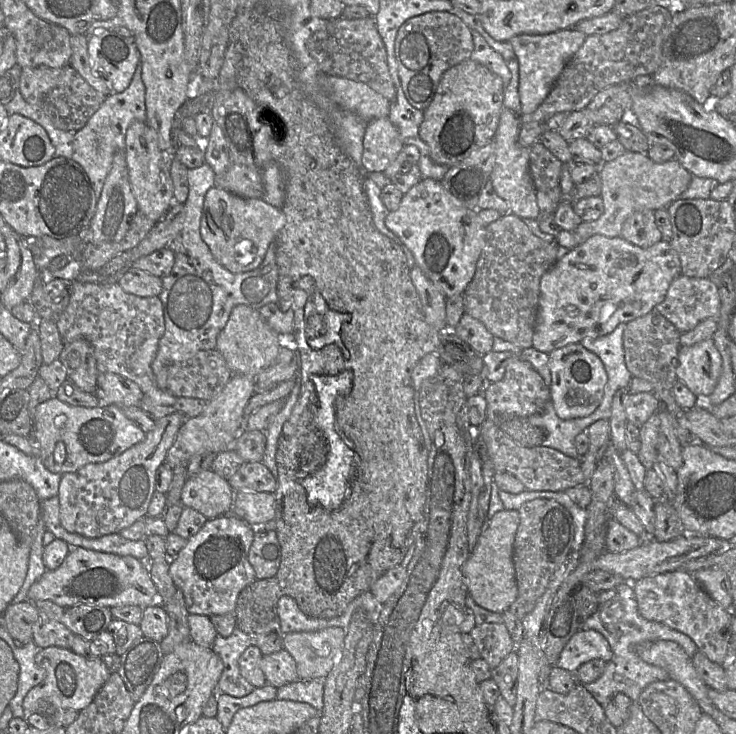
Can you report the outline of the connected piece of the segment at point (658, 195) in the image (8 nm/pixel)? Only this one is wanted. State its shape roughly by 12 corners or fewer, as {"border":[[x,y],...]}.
{"border":[[630,151],[598,167],[604,211],[579,243],[620,237],[638,211],[666,208],[693,176],[676,158]]}

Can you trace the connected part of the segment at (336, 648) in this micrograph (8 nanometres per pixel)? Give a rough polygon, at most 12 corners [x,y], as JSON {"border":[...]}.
{"border":[[340,627],[284,634],[298,679],[323,681],[341,656]]}

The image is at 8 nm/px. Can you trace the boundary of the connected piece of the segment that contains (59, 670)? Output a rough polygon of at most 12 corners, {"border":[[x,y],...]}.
{"border":[[49,646],[35,657],[44,680],[23,699],[81,711],[112,672],[102,658]]}

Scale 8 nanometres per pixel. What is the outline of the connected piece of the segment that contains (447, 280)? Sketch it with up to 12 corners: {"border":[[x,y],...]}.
{"border":[[422,178],[386,226],[446,298],[475,275],[486,227]]}

